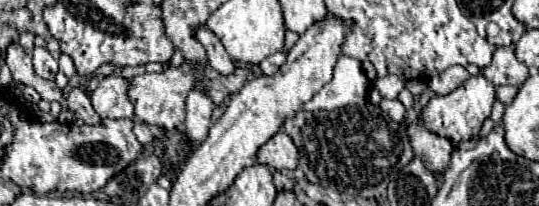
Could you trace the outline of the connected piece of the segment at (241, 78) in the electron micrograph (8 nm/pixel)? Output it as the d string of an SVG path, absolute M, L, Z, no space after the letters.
M206 68L206 94L220 106L224 96L236 94L248 80L248 70L236 68L232 76L222 76L214 68Z

